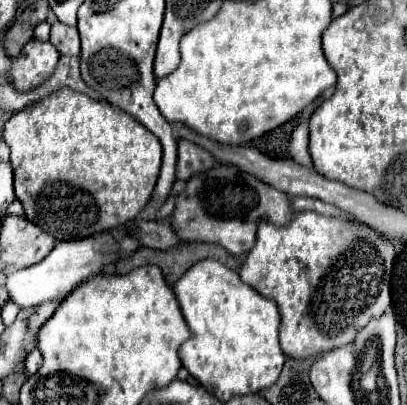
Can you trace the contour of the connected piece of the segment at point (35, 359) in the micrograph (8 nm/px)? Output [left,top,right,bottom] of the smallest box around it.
[24,349,42,375]

